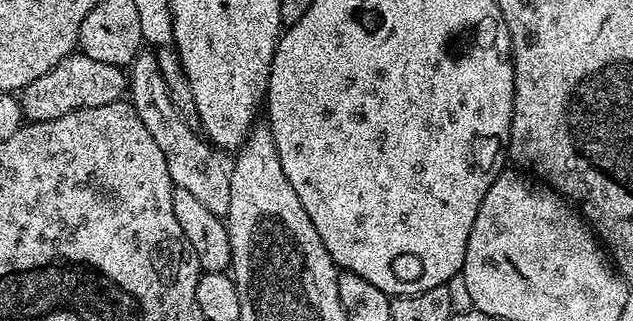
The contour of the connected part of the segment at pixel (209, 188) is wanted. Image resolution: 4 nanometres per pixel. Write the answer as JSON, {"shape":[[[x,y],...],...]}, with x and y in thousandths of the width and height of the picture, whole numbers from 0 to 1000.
{"shape":[[[223,156],[209,187],[199,231],[201,305],[218,352],[218,364],[224,364],[224,389],[231,389],[231,414],[237,414],[250,464],[256,464],[256,489],[262,489],[262,526],[269,526],[273,573],[294,589],[294,601],[306,601],[306,617],[319,626],[319,639],[325,639],[332,664],[349,676],[359,673],[363,651],[363,551],[368,498],[355,474],[336,458],[308,393],[303,399],[284,361],[289,358],[286,336],[278,333],[275,315],[269,315],[269,277],[262,277],[256,215],[250,215],[250,190],[239,156]]]}

